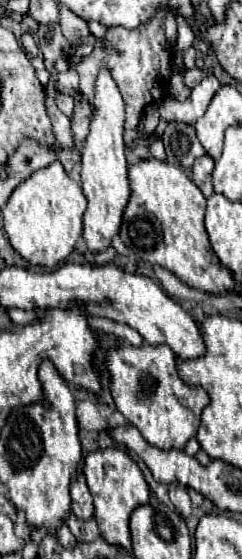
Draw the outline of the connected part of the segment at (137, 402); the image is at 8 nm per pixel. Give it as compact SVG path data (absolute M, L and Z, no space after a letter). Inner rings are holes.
M120 344L106 352L104 364L110 372L110 394L118 412L122 412L152 446L160 450L182 450L196 434L200 414L210 400L202 388L190 388L178 378L174 352L164 344L142 344L138 348Z

